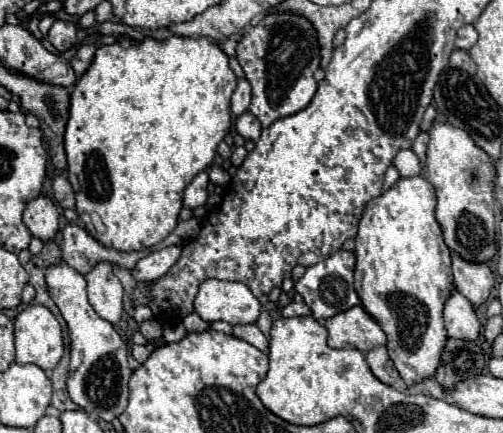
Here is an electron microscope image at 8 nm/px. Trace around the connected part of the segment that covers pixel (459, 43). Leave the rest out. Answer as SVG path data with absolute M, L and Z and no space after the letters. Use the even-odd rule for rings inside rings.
M465 25L457 31L457 39L455 39L455 47L469 51L473 45L477 43L477 31L473 25Z

